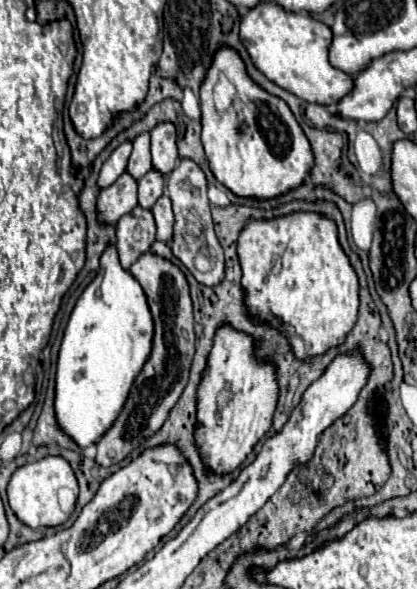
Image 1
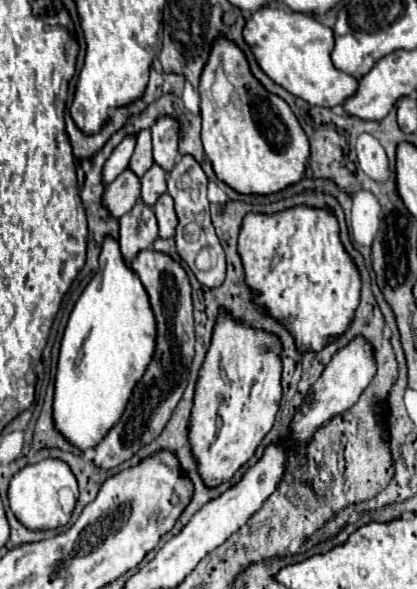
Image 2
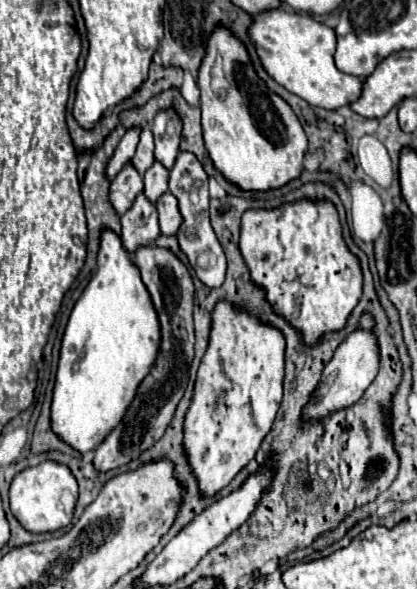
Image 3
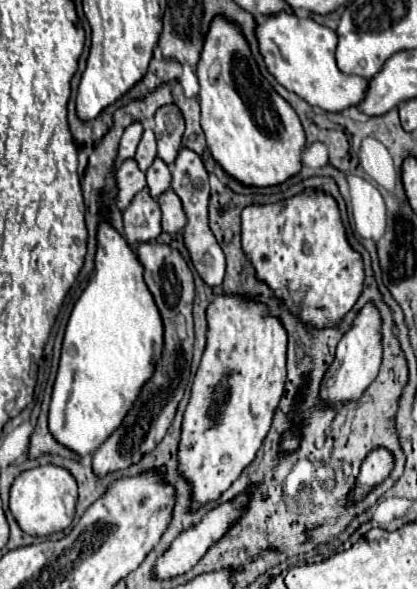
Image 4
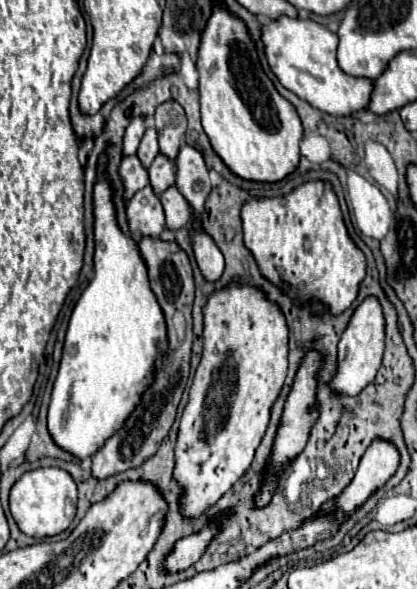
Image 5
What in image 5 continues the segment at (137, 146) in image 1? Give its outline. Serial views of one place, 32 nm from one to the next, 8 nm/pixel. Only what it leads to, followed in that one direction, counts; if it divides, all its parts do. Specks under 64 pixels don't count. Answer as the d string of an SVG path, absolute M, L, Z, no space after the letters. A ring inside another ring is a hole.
M148 128L144 132L144 138L142 138L140 146L138 146L136 156L140 158L140 162L142 162L144 168L148 168L152 164L152 160L158 156L158 136L156 136L154 128Z

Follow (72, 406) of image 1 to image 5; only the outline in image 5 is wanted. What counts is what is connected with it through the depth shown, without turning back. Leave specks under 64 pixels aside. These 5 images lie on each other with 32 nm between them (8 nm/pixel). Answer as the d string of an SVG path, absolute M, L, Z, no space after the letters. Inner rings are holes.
M100 172L100 182L94 188L94 216L94 278L72 310L64 338L60 370L48 408L48 432L52 440L78 458L92 456L98 448L102 448L104 440L108 440L120 428L120 424L124 424L124 420L140 402L144 388L152 382L154 364L162 348L166 346L164 316L160 312L160 306L156 304L154 292L148 288L146 266L140 258L136 242L128 234L120 232L116 224L112 190L104 172Z

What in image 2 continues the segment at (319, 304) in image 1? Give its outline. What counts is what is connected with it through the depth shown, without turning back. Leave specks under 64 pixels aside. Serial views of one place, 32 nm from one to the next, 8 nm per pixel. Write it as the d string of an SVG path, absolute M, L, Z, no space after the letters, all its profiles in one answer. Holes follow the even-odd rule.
M300 206L272 216L248 214L240 230L238 254L246 274L244 282L254 294L254 304L264 308L268 316L282 320L286 330L294 336L298 352L320 352L350 328L360 300L360 274L340 242L336 218L326 210Z

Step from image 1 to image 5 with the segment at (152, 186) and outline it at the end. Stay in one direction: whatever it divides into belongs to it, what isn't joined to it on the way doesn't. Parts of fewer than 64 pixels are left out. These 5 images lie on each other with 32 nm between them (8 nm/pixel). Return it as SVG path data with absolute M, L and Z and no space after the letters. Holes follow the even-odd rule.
M158 154L152 166L148 168L148 178L154 194L162 194L166 188L174 184L174 164Z

